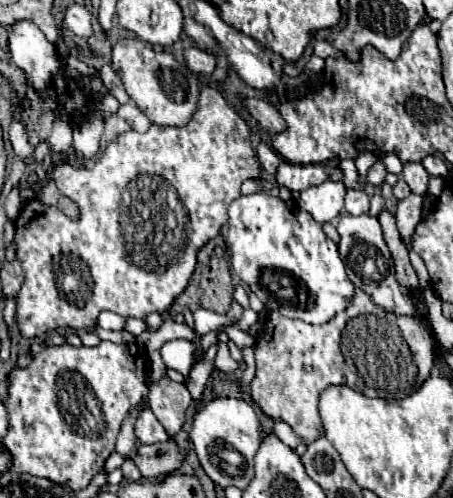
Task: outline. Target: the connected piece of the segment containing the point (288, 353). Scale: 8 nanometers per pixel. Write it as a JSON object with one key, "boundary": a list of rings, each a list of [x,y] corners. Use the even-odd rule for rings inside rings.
{"boundary":[[[357,290],[351,306],[323,326],[311,326],[301,320],[281,318],[281,314],[271,312],[257,338],[255,360],[257,374],[251,382],[253,400],[263,408],[267,416],[271,416],[273,420],[285,420],[301,436],[305,444],[311,444],[313,440],[323,436],[323,424],[319,418],[317,402],[319,394],[327,386],[343,384],[369,398],[407,398],[409,394],[419,390],[423,382],[429,378],[433,366],[433,336],[419,322],[419,318],[397,318],[397,314],[389,314],[381,310],[377,304],[373,304],[373,300],[363,290]]]}

